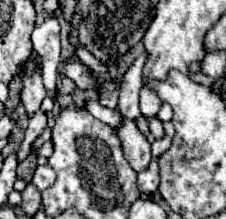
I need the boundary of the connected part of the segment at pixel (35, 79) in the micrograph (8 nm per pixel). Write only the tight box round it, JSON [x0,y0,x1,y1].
[22,65,46,119]

